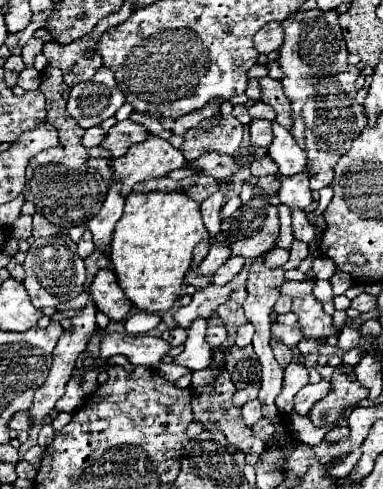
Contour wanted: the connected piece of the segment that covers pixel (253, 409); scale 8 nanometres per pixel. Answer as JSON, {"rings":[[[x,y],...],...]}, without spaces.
{"rings":[[[259,400],[247,402],[241,410],[243,410],[243,420],[245,420],[245,424],[247,424],[249,428],[261,418],[261,402],[259,402]]]}

